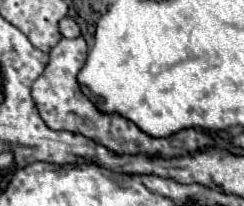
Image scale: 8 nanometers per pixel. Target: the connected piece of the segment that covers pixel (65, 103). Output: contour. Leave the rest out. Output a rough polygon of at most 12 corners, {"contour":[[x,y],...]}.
{"contour":[[84,37],[60,39],[32,85],[44,123],[116,155],[182,157],[218,147],[196,129],[156,139],[80,91]]}

